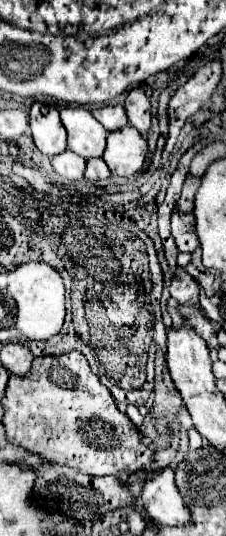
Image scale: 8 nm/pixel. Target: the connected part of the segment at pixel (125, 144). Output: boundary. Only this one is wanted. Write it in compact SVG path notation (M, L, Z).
M126 125L108 135L108 145L102 159L114 175L132 177L142 169L146 153L148 149L144 137L134 127Z

